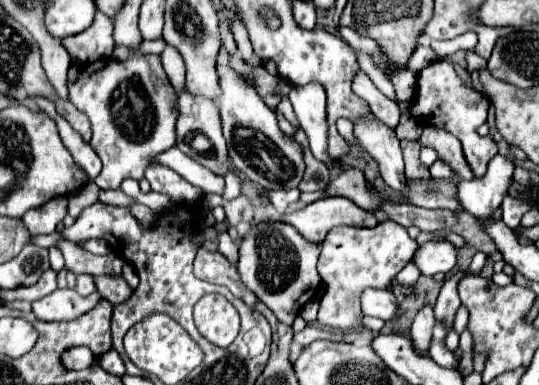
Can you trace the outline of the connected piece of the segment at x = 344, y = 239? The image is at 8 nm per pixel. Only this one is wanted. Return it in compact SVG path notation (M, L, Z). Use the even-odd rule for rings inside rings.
M381 221L377 227L373 228L343 227L343 225L333 227L329 231L329 235L325 237L325 241L321 243L321 257L319 257L317 264L321 280L327 285L327 291L321 297L321 307L319 307L317 321L321 325L333 327L333 329L357 329L357 327L363 327L361 325L363 311L361 311L361 301L359 301L361 293L365 289L369 289L369 287L373 287L373 289L389 289L395 275L411 261L415 251L417 251L415 239L409 237L405 227L401 227L399 223L393 223L393 221Z

